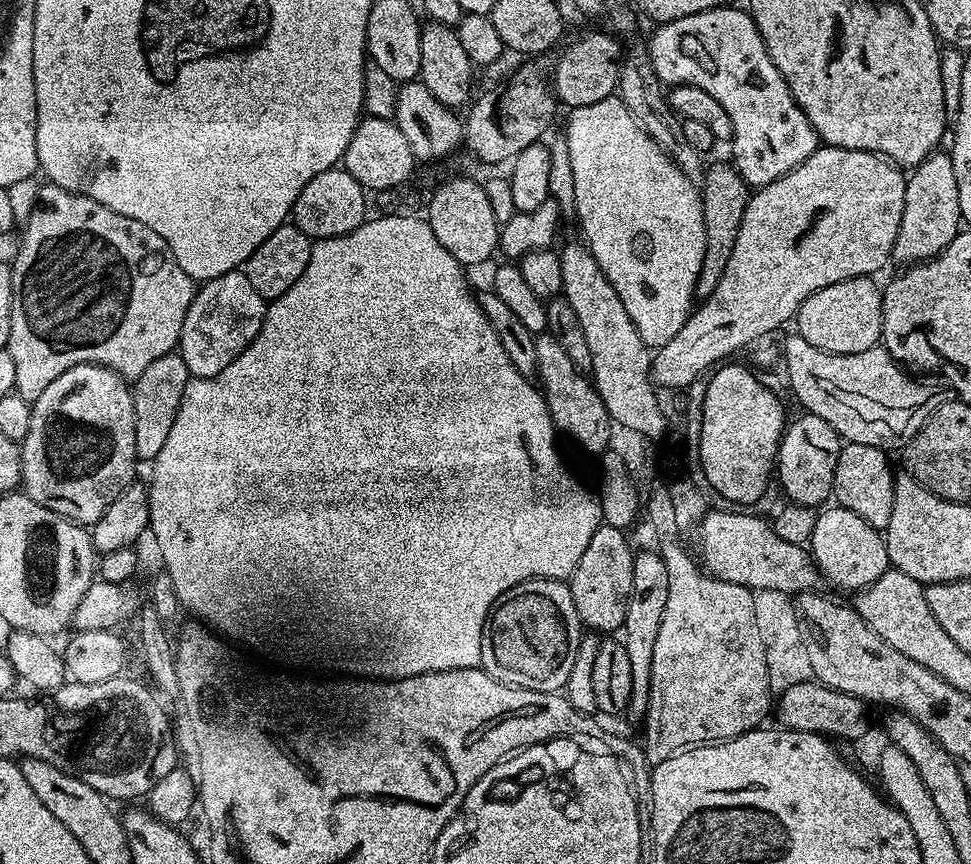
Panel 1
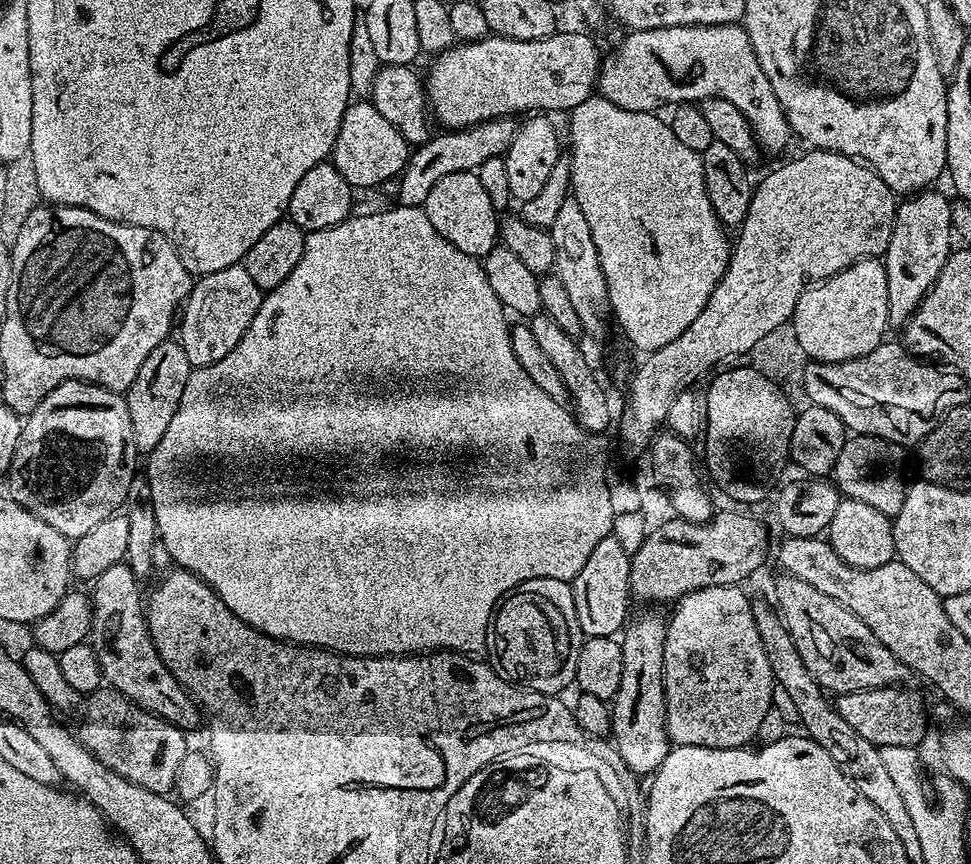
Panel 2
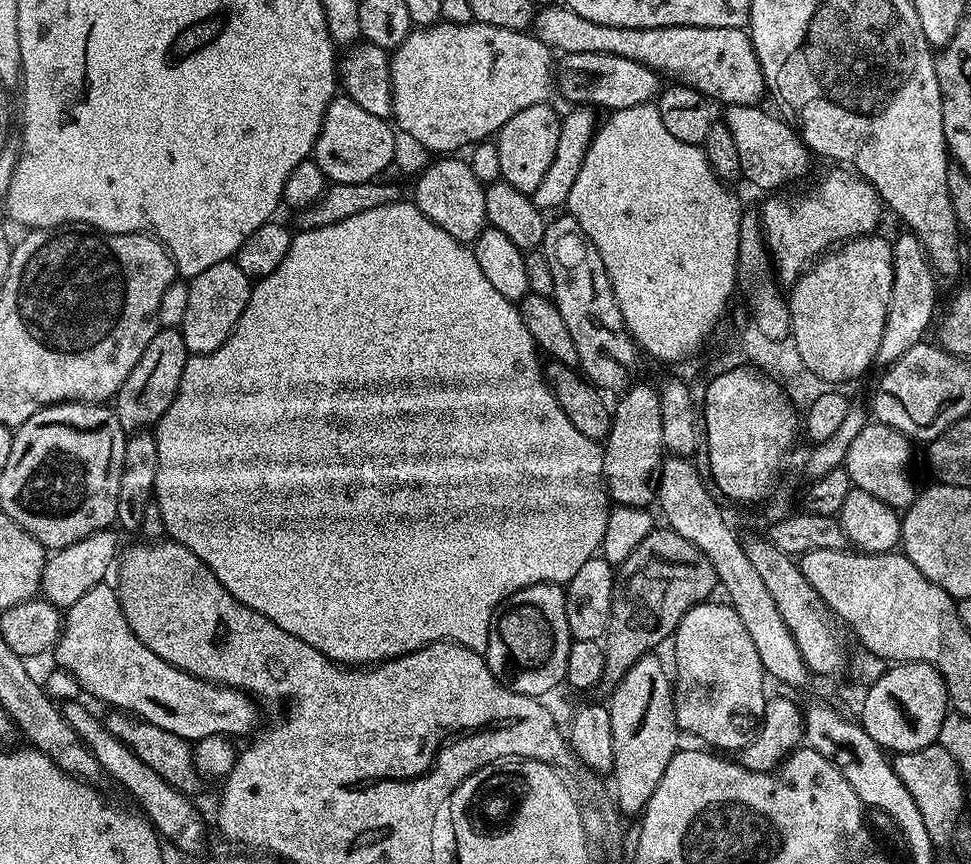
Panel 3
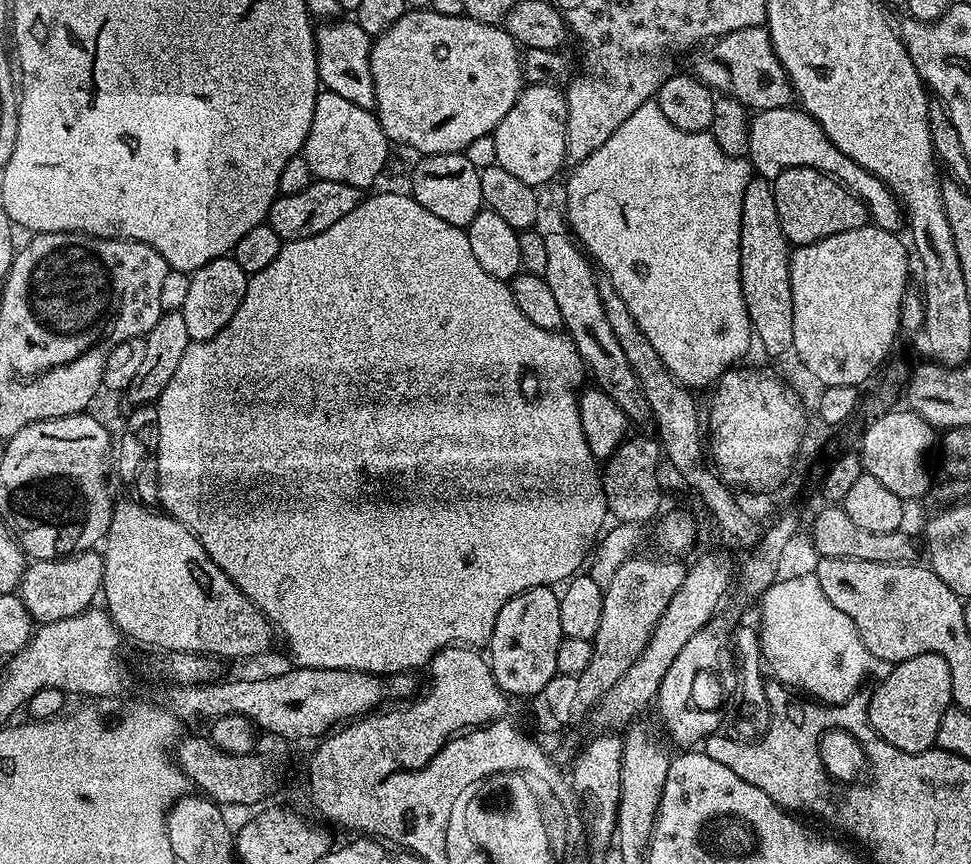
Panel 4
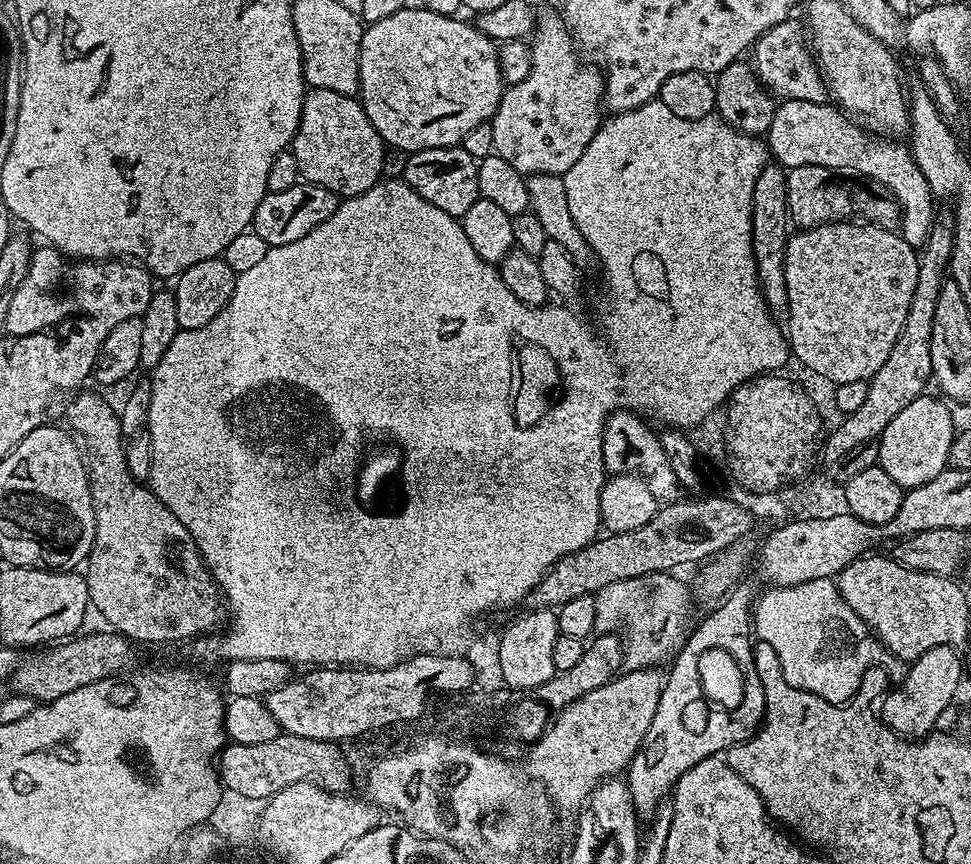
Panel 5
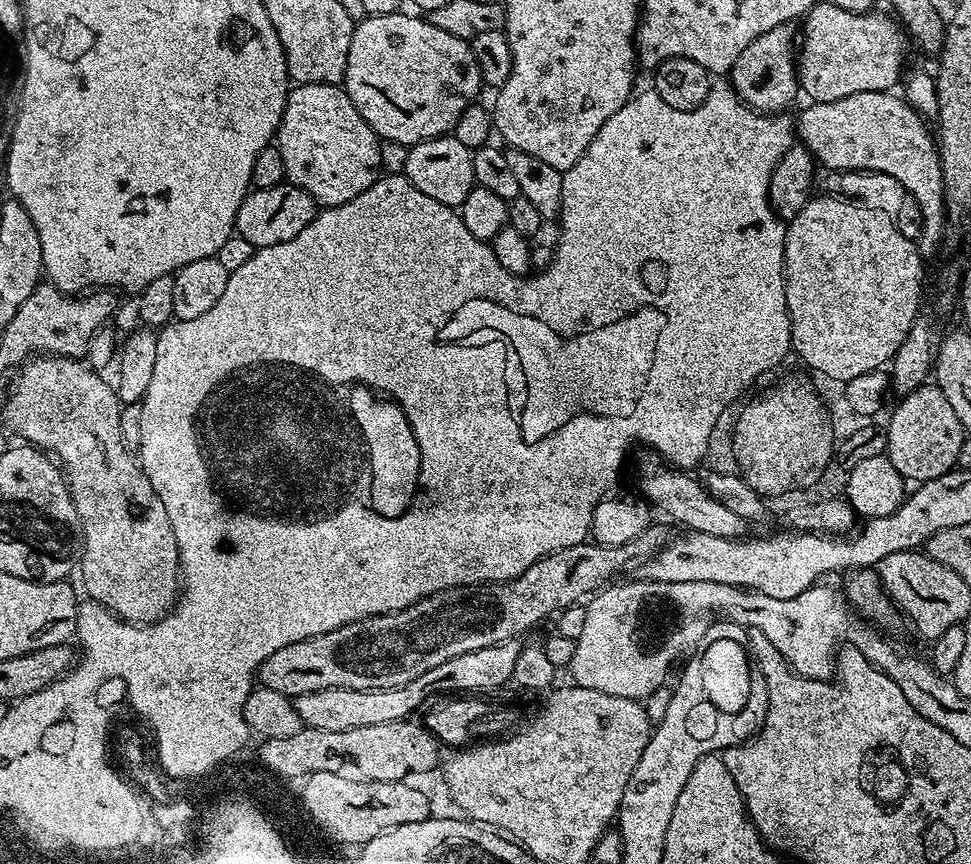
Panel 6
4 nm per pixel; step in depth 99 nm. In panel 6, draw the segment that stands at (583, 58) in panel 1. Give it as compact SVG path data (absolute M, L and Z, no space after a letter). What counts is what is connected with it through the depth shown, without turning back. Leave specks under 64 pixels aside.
M401 10L394 14L382 14L381 16L365 15L353 27L352 37L350 38L350 54L346 54L346 74L342 87L344 93L350 98L350 102L354 102L358 114L362 114L362 118L376 131L376 135L381 140L393 140L411 146L421 144L423 140L433 140L439 136L449 135L455 129L458 118L462 118L466 109L479 97L476 95L479 94L480 88L482 89L482 81L478 70L478 62L474 58L472 45L469 41L454 38L454 34L450 34L446 30L438 30L438 26L434 26L423 15Z

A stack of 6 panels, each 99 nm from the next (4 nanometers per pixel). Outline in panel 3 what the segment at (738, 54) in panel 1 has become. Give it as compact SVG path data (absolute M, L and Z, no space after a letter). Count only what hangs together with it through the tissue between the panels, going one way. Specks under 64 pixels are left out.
M564 54L554 68L555 87L569 100L569 105L608 108L612 112L655 101L662 88L660 80L644 64L618 54Z

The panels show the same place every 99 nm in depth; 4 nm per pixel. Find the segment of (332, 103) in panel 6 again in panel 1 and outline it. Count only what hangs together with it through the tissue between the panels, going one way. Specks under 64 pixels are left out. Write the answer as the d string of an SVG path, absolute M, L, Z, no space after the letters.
M365 115L354 130L354 138L350 138L350 146L346 146L342 161L342 167L365 190L371 190L373 193L404 186L412 176L412 167L417 167L417 164L410 150L410 142L406 142L406 134L402 134L399 126L392 120L370 115Z

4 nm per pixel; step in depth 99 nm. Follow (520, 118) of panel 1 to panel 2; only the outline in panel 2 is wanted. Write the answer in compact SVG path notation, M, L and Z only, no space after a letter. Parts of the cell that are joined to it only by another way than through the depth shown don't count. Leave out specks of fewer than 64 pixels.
M501 118L487 120L474 125L473 128L444 130L439 133L441 136L429 135L425 144L417 144L411 149L404 171L399 175L401 180L399 203L405 208L421 207L426 202L426 194L430 194L438 178L458 172L475 172L486 158L503 156L514 138L517 127L515 119Z

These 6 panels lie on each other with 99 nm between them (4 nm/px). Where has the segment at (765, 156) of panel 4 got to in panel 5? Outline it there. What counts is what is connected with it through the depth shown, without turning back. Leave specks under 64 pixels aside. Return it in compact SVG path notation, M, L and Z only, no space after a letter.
M785 100L777 103L774 122L766 133L766 147L771 159L785 169L798 166L822 166L837 173L857 172L877 180L901 208L899 233L914 249L924 247L934 219L934 197L909 145L892 138L881 138L861 126L849 113L835 103L798 102Z

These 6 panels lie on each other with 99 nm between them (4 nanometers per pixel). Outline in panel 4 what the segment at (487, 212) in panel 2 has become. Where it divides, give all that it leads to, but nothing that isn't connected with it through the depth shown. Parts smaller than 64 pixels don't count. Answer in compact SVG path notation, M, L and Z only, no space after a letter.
M447 152L433 156L421 155L416 165L411 165L412 188L410 194L419 204L426 206L430 214L442 218L442 222L450 222L450 226L467 229L470 222L484 208L482 198L482 182L480 169L470 163L463 152Z

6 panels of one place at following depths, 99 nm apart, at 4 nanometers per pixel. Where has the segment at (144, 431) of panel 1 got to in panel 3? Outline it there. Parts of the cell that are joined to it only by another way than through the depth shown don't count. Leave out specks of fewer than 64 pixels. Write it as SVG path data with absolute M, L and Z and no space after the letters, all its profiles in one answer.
M161 327L154 334L154 338L150 338L150 346L146 346L142 358L138 358L138 366L130 370L126 382L122 382L114 397L114 411L125 433L143 433L159 425L167 417L170 402L174 402L176 391L182 382L182 370L189 355L183 331L176 329L175 332L172 328Z

